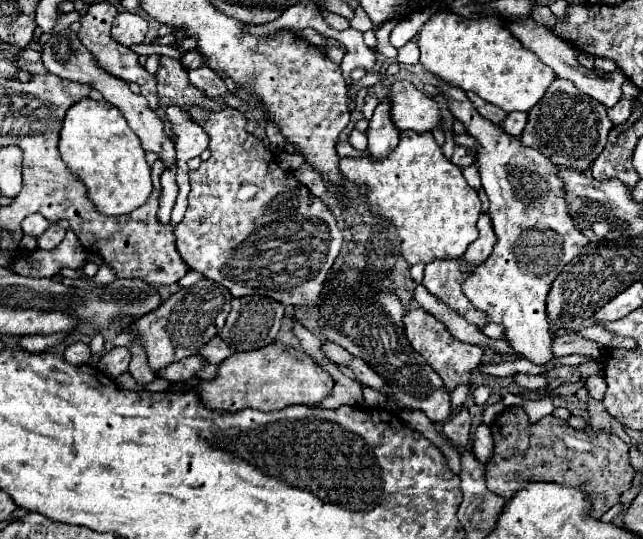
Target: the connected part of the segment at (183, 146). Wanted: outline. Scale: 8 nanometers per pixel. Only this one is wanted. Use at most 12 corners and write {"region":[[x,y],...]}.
{"region":[[168,110],[176,122],[178,164],[200,156],[210,138],[204,128],[184,122],[180,110]]}

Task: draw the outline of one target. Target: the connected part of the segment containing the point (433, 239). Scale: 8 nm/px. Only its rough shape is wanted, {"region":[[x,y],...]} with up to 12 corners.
{"region":[[432,132],[340,158],[408,264],[460,258],[478,192]]}

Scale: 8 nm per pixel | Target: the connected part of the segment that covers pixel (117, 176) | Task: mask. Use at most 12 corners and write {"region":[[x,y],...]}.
{"region":[[82,98],[58,148],[108,216],[152,192],[122,112]]}

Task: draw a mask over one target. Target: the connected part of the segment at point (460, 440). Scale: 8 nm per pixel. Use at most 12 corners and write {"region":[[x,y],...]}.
{"region":[[458,408],[444,436],[456,446],[470,440],[468,408]]}

